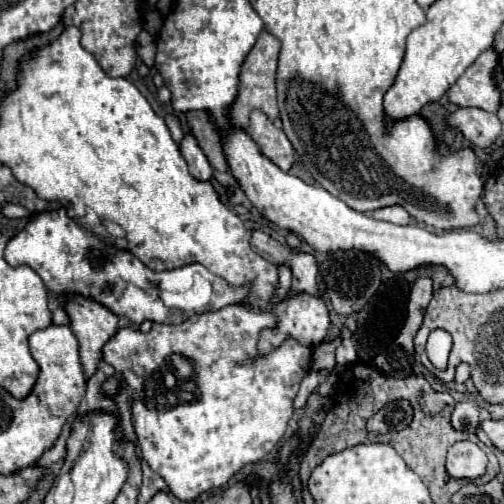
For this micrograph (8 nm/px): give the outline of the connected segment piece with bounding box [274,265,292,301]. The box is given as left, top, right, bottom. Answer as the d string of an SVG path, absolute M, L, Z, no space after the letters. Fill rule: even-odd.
M286 265L278 267L278 275L280 275L280 287L278 287L276 295L274 295L274 301L284 299L284 295L290 291L290 279L292 279L292 273L290 273L290 269Z

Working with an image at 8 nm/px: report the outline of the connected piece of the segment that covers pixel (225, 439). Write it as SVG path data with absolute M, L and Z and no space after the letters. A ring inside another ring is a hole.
M228 305L218 311L192 315L180 325L154 323L148 333L130 327L118 329L118 333L106 343L104 361L118 367L130 387L134 431L138 435L142 457L180 501L192 501L204 491L222 487L244 465L256 463L268 455L284 437L288 421L294 415L292 401L312 363L312 349L302 347L294 339L286 339L274 353L256 357L260 331L274 327L274 323L276 319L270 313L252 313L242 305ZM172 353L178 353L192 363L194 373L188 379L178 379L176 367L170 359Z

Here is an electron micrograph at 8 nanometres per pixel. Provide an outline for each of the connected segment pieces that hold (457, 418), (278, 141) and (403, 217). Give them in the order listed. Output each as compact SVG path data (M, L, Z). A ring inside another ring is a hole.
M464 401L458 403L454 413L452 413L452 427L464 433L474 433L476 427L480 427L480 419L478 419L478 405Z
M252 111L250 115L250 127L246 131L254 143L258 145L260 153L268 157L274 165L278 165L282 171L288 171L294 163L294 147L284 135L282 129L276 129L274 123L262 113L262 111Z
M384 207L384 209L376 209L372 213L374 219L380 219L380 221L390 221L390 223L396 223L396 225L408 225L412 223L410 215L406 213L404 207Z

